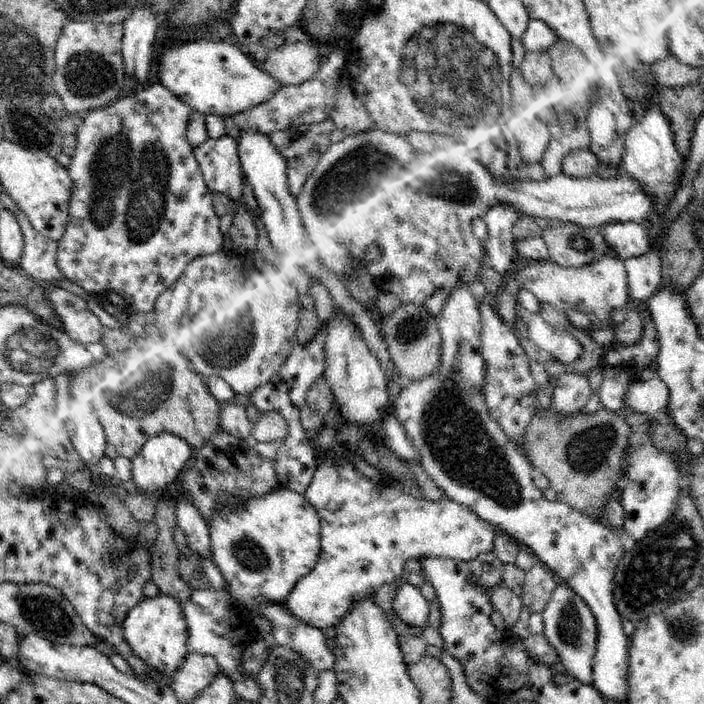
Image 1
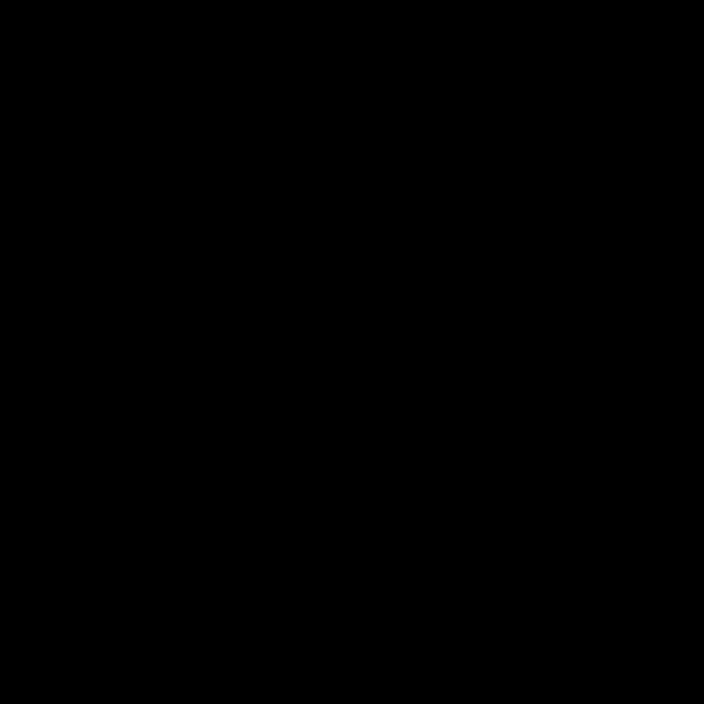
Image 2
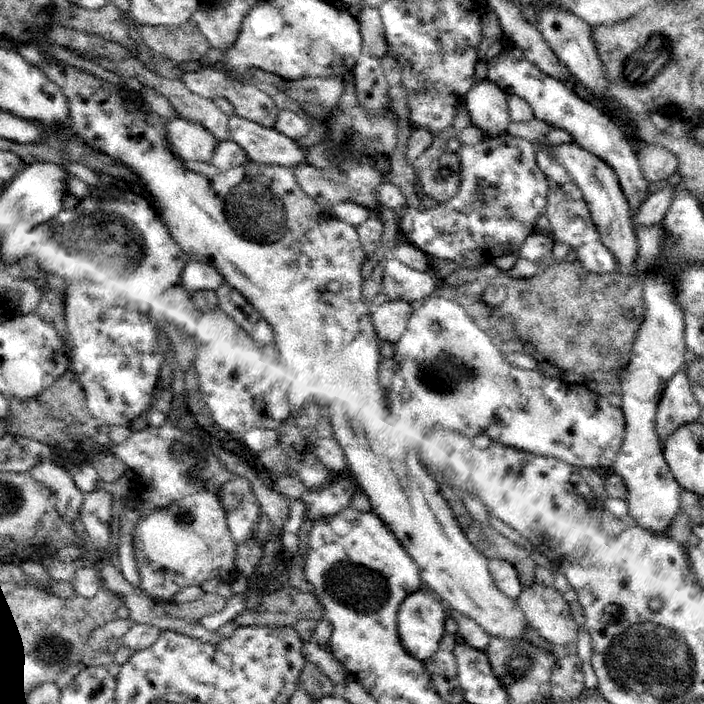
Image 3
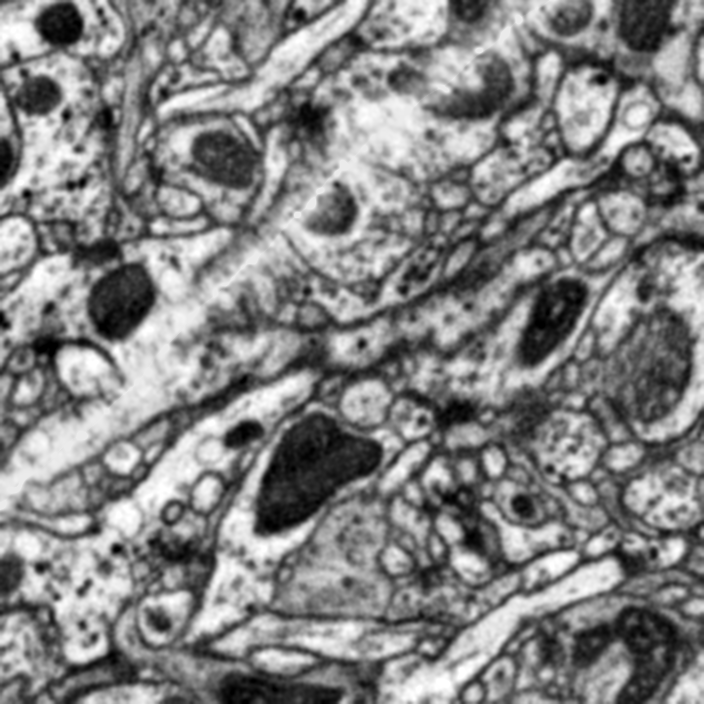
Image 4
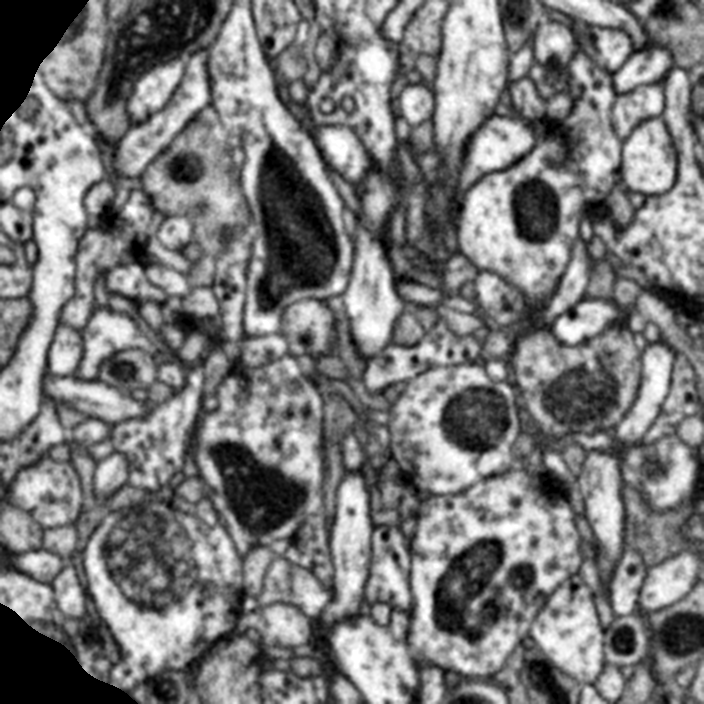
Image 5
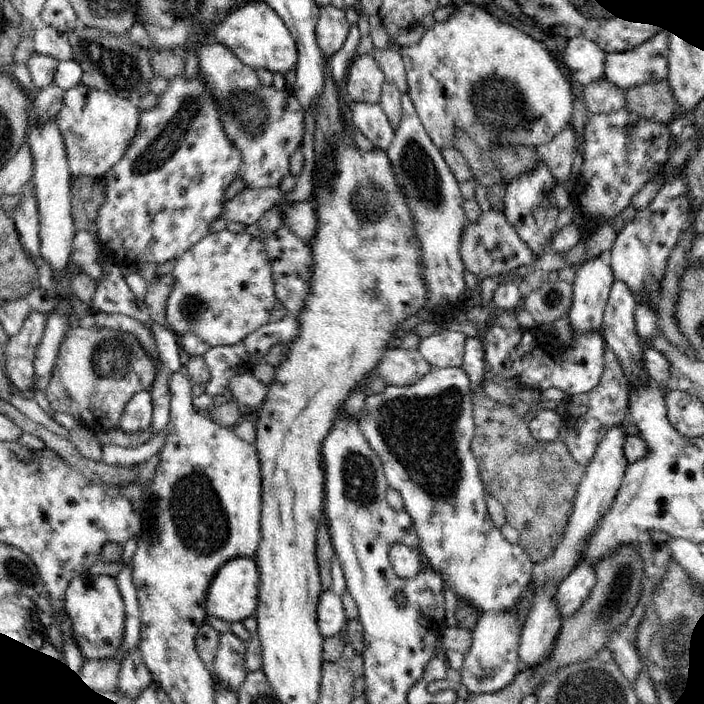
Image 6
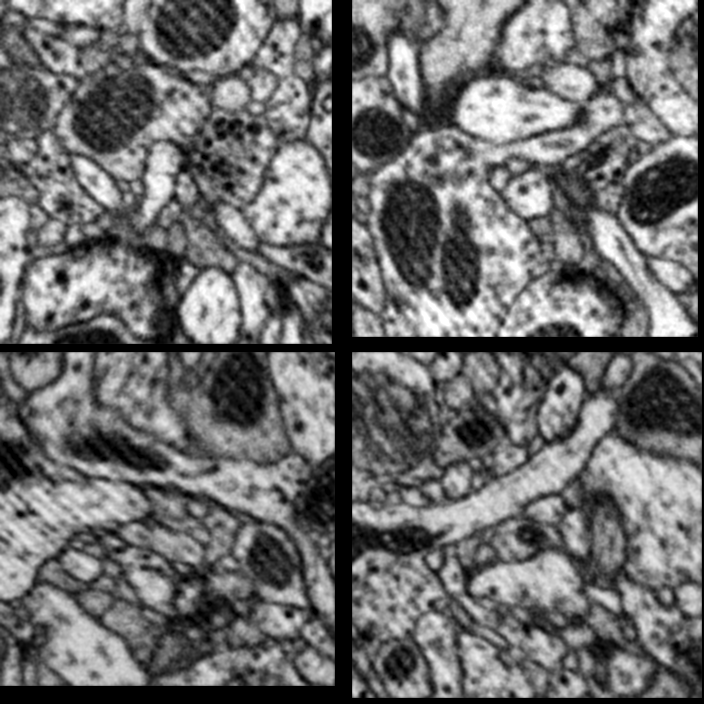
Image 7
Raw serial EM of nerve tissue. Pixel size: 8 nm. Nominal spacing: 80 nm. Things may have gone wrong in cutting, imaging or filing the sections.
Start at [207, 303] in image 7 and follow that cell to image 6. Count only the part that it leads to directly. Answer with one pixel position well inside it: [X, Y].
[95, 608]

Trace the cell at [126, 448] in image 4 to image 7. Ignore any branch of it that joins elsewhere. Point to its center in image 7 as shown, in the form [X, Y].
[80, 565]

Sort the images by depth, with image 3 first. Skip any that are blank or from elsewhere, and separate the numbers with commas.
3, 6, 4, 5, 1, 7

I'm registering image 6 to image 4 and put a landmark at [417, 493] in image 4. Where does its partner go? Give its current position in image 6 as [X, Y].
[504, 378]

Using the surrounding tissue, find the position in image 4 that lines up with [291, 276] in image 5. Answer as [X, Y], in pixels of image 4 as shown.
[337, 451]

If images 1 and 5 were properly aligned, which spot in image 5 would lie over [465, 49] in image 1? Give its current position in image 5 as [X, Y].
[130, 580]

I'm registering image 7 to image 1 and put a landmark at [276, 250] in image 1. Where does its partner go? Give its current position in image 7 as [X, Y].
[605, 253]

